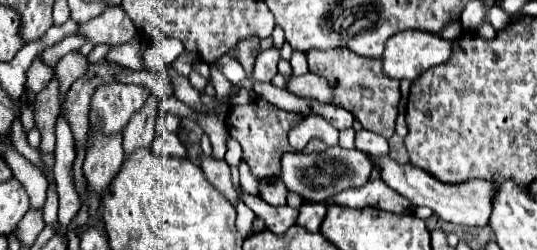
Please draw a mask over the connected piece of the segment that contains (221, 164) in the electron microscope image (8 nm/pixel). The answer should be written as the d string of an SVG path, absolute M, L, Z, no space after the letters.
M203 156L203 172L207 176L207 180L231 202L231 204L237 204L239 202L239 196L237 196L237 190L233 188L233 182L231 182L231 172L229 172L229 166L225 160L215 160L213 156Z

